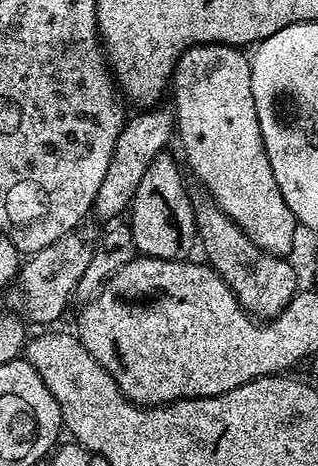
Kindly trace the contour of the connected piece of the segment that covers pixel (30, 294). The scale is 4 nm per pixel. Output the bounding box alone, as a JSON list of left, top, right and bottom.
[17,232,92,327]

